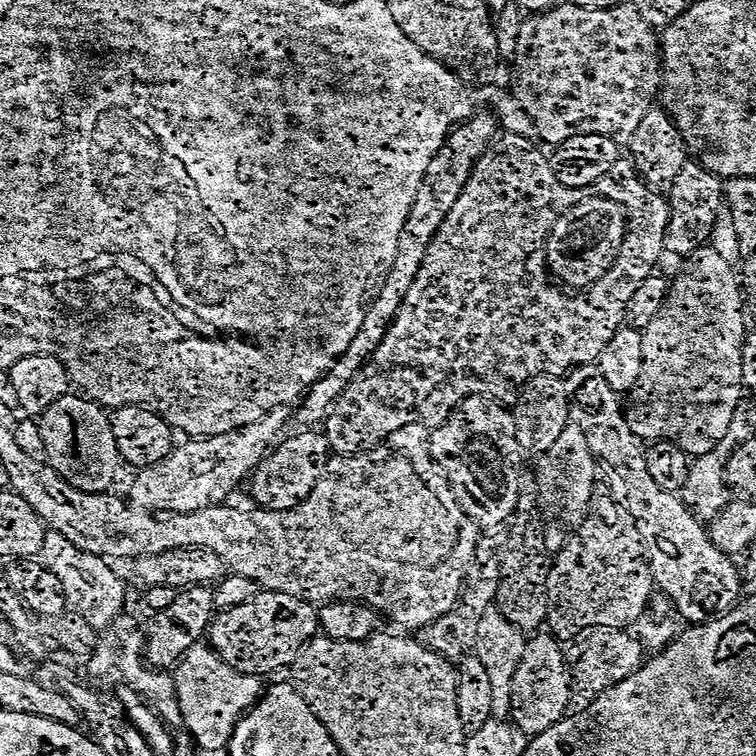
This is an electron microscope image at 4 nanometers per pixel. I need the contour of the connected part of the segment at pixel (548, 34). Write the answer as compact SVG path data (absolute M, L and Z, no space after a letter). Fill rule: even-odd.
M574 2L568 4L561 3L548 12L543 12L541 16L527 17L520 28L520 37L516 40L516 89L515 95L520 101L520 105L526 110L526 114L534 122L537 137L545 140L549 146L565 144L570 138L579 136L605 136L610 138L615 144L621 146L631 145L634 134L638 131L638 126L642 123L642 118L657 103L662 92L662 81L664 79L664 66L662 63L662 40L657 29L653 28L642 14L630 2L622 2L613 8L583 8Z

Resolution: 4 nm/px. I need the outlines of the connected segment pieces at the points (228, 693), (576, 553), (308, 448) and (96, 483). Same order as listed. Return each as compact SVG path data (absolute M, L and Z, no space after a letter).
M207 643L195 644L184 656L184 659L174 669L176 681L176 697L180 703L180 709L184 715L184 728L193 736L197 749L205 748L208 752L220 752L229 747L232 736L239 726L241 718L249 712L262 695L261 677L244 676L238 670L234 670L218 655Z
M586 516L579 521L576 533L569 535L565 539L563 548L555 553L554 559L551 561L548 570L548 618L546 621L547 627L550 629L551 635L555 636L561 642L572 642L577 638L585 635L589 630L625 630L630 627L632 623L637 622L638 618L649 611L654 595L654 585L652 582L652 571L648 565L648 558L644 551L644 543L642 538L636 540L636 533L638 533L638 526L632 528L632 532L604 532L604 524L596 524L596 517L591 516L592 520Z
M319 431L296 432L288 441L277 443L250 477L252 496L266 512L294 510L310 498L330 459L328 439Z
M80 394L64 396L39 417L42 442L46 442L46 463L79 492L108 492L122 461L105 409Z

